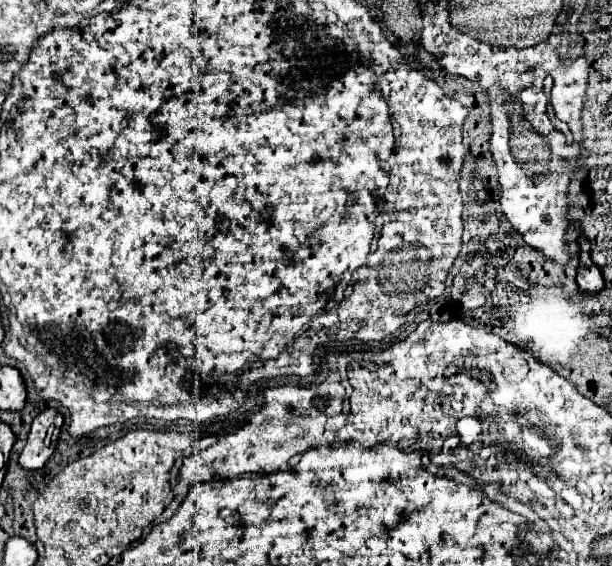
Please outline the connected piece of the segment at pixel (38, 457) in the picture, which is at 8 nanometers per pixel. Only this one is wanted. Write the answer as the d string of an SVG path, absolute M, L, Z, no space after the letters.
M48 408L34 418L28 442L20 454L20 466L24 470L40 470L50 460L58 446L62 422L62 414L54 408Z

